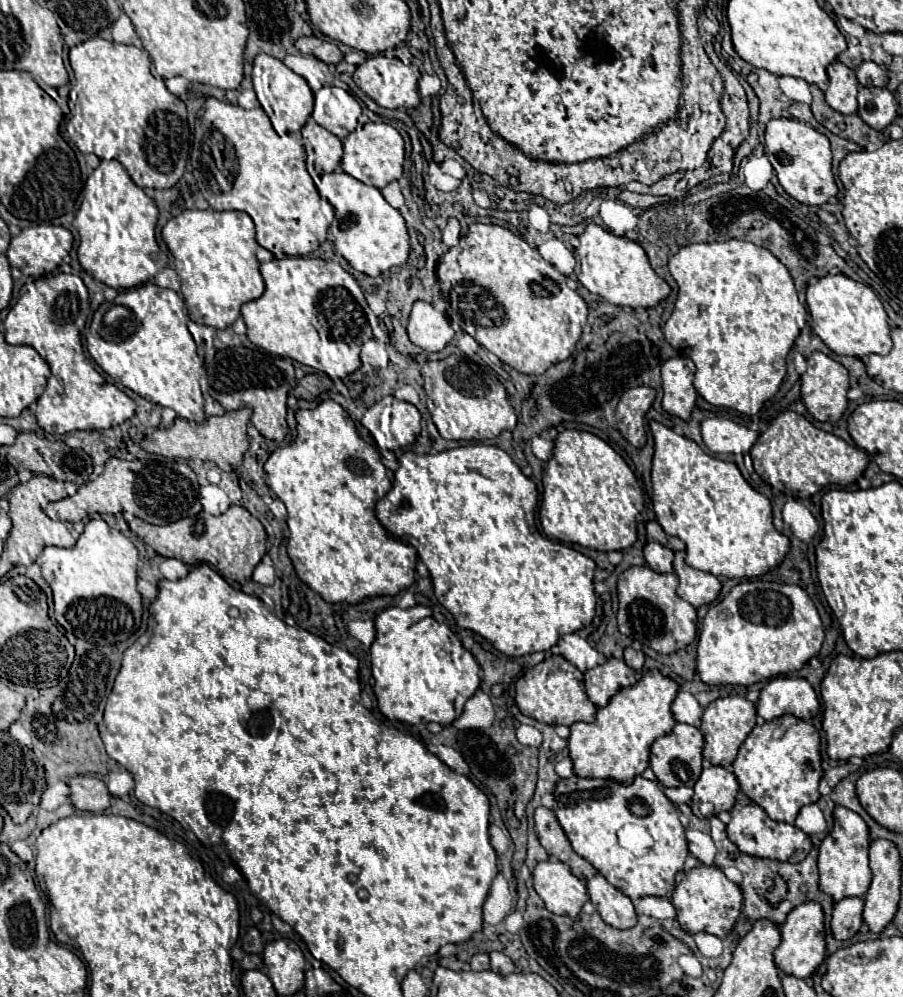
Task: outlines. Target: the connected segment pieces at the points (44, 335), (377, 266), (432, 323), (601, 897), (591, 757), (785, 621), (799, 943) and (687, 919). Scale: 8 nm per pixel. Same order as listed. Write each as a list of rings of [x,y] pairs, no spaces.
[[[60,273],[54,277],[40,277],[22,287],[18,303],[2,323],[4,337],[10,345],[26,343],[50,365],[52,377],[36,407],[36,421],[46,433],[108,429],[134,417],[136,411],[136,403],[114,383],[108,383],[84,357],[80,331],[74,323],[78,317],[78,298],[85,302],[89,299],[88,290],[79,276]]]
[[[303,137],[306,152],[306,168],[312,177],[314,184],[320,195],[328,199],[336,211],[336,221],[330,225],[330,235],[334,243],[334,251],[342,255],[352,269],[366,273],[370,277],[378,277],[386,269],[394,265],[404,265],[410,253],[410,241],[408,241],[408,231],[404,217],[400,215],[398,209],[390,207],[382,193],[372,187],[364,185],[362,181],[350,177],[344,173],[340,165],[334,169],[334,173],[318,173],[314,167],[316,153],[314,147]]]
[[[416,301],[410,311],[408,337],[424,351],[442,351],[454,337],[454,329],[444,313],[438,313],[430,303]]]
[[[600,873],[588,881],[588,895],[608,925],[616,929],[630,929],[636,925],[638,919],[632,901],[622,891],[612,887]]]
[[[650,669],[634,687],[624,687],[610,699],[606,707],[600,707],[594,723],[574,723],[570,727],[568,751],[576,775],[614,779],[630,785],[634,777],[642,775],[642,771],[648,767],[650,745],[656,741],[656,737],[674,729],[676,719],[670,711],[670,705],[676,695],[678,683],[670,677],[664,677],[658,669]]]
[[[748,579],[738,583],[720,603],[712,605],[702,621],[698,637],[698,673],[706,685],[752,685],[782,673],[798,671],[814,657],[824,641],[824,629],[816,605],[798,585]]]
[[[802,903],[788,913],[786,923],[780,927],[782,943],[774,953],[776,965],[794,977],[810,977],[818,965],[826,959],[826,927],[824,927],[824,911],[818,903]]]
[[[716,865],[694,867],[672,891],[672,903],[678,913],[676,919],[680,927],[690,935],[704,931],[716,937],[726,937],[732,931],[736,919],[740,917],[742,901],[744,901],[742,889],[736,883],[728,881],[722,869]]]

